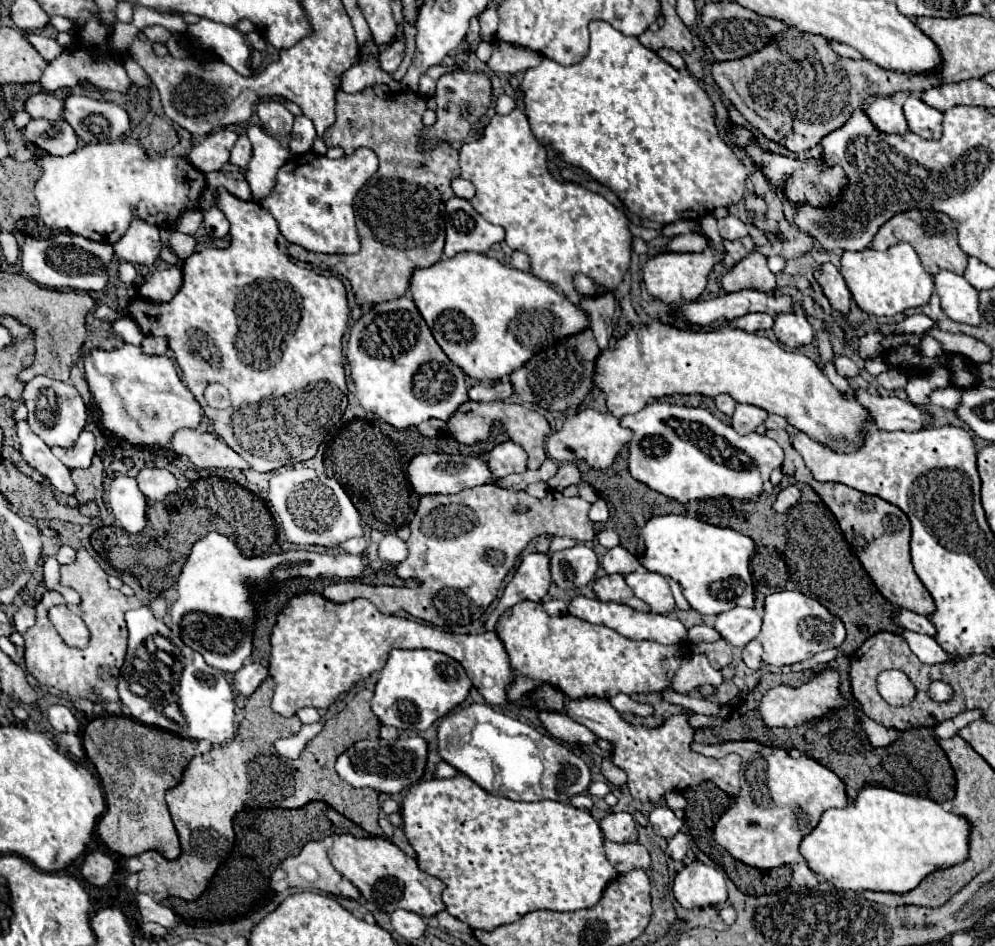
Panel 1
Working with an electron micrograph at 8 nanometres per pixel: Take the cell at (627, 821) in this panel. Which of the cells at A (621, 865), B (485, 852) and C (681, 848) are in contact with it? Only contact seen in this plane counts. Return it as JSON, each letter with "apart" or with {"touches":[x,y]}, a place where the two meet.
{"A":{"touches":[620,842]},"B":{"touches":[601,830]},"C":"apart"}

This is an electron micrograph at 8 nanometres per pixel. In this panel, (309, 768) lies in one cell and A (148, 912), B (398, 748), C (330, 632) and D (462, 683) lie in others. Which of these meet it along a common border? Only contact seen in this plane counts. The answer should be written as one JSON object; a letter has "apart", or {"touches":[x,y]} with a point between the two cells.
{"A":{"touches":[150,896]},"B":{"touches":[347,781]},"C":{"touches":[271,701]},"D":{"touches":[372,710]}}

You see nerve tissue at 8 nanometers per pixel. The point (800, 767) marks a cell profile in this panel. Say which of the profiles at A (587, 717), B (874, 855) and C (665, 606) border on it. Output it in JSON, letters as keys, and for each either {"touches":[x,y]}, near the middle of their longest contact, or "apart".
{"A":{"touches":[723,757]},"B":{"touches":[816,825]},"C":"apart"}

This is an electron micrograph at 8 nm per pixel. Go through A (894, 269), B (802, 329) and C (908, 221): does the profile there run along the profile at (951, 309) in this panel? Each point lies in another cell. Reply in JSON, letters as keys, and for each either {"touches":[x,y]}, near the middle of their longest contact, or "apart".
{"A":{"touches":[934,285]},"B":"apart","C":{"touches":[950,271]}}

